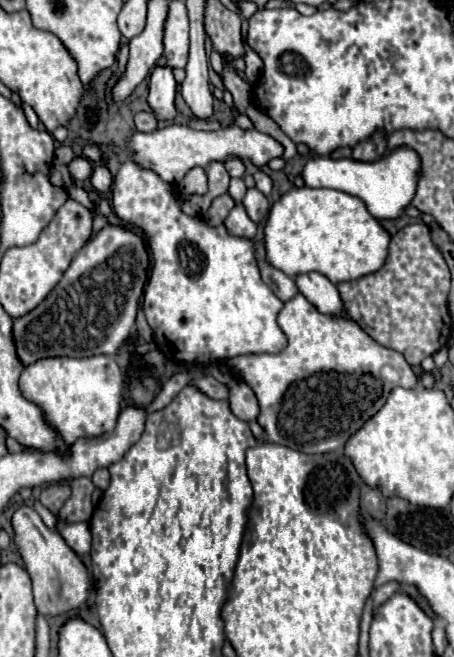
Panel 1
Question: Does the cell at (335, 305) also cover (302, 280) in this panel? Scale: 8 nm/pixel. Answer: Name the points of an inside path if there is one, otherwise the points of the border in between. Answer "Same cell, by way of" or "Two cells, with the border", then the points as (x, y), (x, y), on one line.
Same cell, by way of (318, 295)

